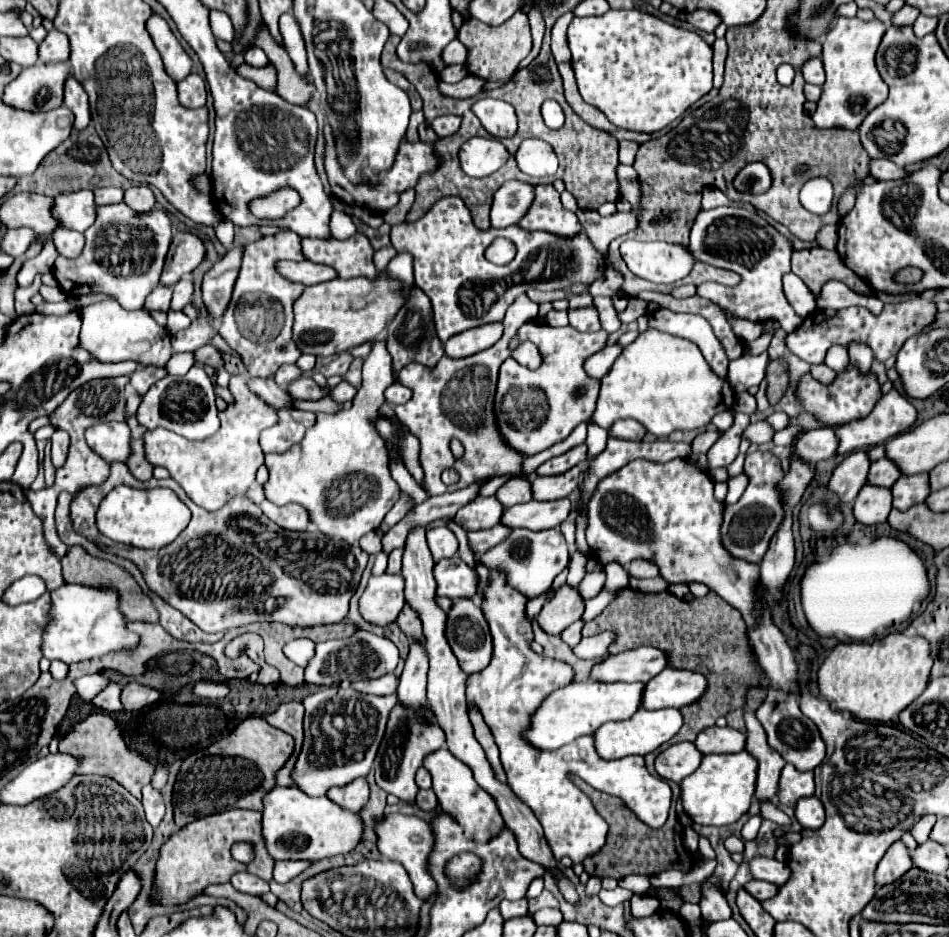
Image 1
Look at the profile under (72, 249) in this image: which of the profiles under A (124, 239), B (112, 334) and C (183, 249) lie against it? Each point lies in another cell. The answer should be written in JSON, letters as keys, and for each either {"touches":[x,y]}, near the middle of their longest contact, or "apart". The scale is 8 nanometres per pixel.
{"A":{"touches":[82,250]},"B":"apart","C":"apart"}

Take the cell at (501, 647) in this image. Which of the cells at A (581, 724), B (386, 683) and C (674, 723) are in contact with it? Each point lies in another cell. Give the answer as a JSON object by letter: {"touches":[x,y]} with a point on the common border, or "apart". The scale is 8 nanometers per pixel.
{"A":{"touches":[528,722]},"B":"apart","C":{"touches":[611,758]}}

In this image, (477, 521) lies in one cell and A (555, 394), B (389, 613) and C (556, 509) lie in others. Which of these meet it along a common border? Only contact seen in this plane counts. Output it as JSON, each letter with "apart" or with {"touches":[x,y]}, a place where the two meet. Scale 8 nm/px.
{"A":"apart","B":"apart","C":{"touches":[501,514]}}

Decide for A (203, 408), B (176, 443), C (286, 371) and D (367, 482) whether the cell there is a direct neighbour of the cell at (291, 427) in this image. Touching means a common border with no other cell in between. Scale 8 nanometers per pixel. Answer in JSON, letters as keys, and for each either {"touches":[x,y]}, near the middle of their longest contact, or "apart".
{"A":"apart","B":{"touches":[265,429]},"C":"apart","D":{"touches":[297,441]}}

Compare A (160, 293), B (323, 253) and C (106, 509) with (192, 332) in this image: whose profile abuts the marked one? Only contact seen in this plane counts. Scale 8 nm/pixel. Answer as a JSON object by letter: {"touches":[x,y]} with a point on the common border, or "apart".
{"A":"apart","B":"apart","C":"apart"}

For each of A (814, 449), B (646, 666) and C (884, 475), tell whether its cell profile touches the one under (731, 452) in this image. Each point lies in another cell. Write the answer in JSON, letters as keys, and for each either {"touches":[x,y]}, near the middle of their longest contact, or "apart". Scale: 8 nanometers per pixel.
{"A":"apart","B":"apart","C":"apart"}

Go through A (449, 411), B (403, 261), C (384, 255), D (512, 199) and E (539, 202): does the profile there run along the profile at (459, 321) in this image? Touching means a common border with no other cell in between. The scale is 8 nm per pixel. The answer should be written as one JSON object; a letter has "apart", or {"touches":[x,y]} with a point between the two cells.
{"A":{"touches":[495,341]},"B":{"touches":[413,264]},"C":{"touches":[394,248]},"D":{"touches":[502,227]},"E":{"touches":[547,232]}}

